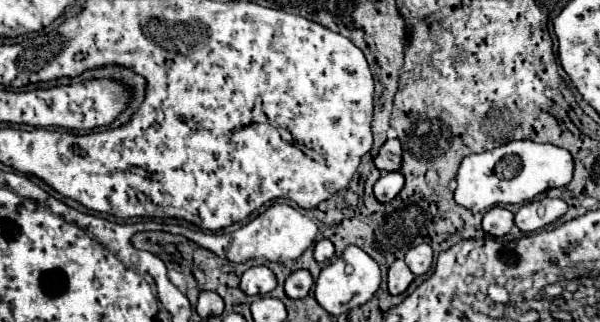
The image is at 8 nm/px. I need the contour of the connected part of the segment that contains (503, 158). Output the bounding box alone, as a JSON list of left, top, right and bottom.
[455,141,573,213]

